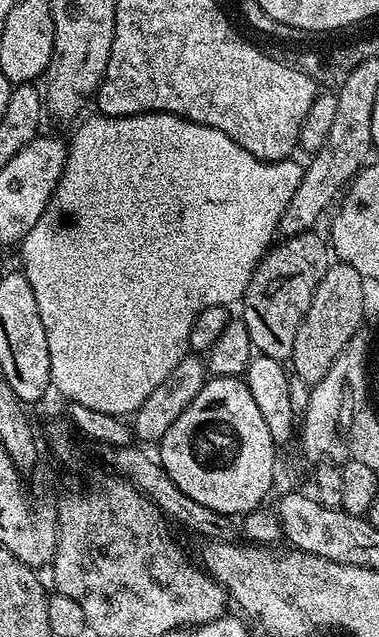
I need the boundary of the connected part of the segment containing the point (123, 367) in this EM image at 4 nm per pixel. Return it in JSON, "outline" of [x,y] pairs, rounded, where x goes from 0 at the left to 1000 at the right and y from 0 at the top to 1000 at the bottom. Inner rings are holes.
{"outline":[[[346,179],[325,185],[253,182],[235,185],[177,223],[172,262],[161,281],[113,333],[103,352],[71,364],[66,378],[53,381],[61,429],[92,458],[92,477],[103,477],[103,496],[124,521],[124,546],[135,559],[135,601],[185,633],[206,631],[251,647],[348,651],[372,639],[377,628],[451,590],[462,571],[491,560],[504,509],[536,484],[559,480],[612,482],[612,474],[633,476],[646,465],[646,452],[668,432],[683,407],[712,391],[720,367],[734,366],[739,341],[789,295],[799,272],[797,256],[755,251],[747,254],[689,254],[662,239],[631,232],[620,220],[588,214],[554,198],[475,185],[467,179]]]}

